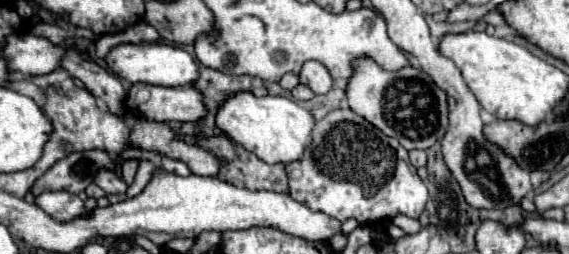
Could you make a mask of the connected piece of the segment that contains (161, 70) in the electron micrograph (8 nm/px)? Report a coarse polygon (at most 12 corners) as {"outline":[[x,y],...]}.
{"outline":[[120,43],[106,65],[120,79],[178,87],[198,79],[180,47]]}

